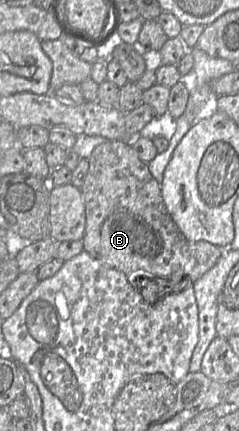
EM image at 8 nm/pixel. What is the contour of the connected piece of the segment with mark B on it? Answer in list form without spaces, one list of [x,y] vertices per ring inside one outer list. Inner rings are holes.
[[[106,140],[94,148],[89,169],[80,187],[85,205],[84,250],[94,259],[131,277],[134,283],[145,278],[186,277],[190,285],[210,270],[223,250],[207,241],[188,241],[164,203],[161,187],[128,141]]]

